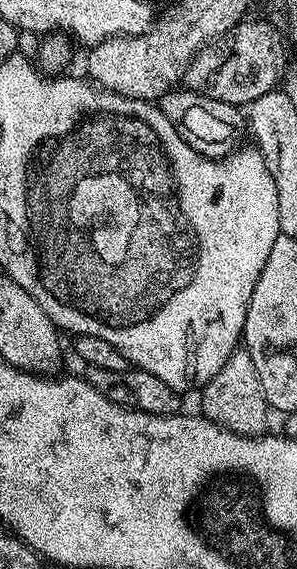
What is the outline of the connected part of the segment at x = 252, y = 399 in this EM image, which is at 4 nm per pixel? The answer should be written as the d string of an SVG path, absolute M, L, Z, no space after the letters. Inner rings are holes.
M238 346L230 353L216 374L200 389L199 395L201 395L202 408L200 408L200 411L203 413L205 419L215 422L219 427L226 428L229 432L234 432L240 436L259 436L268 429L265 427L269 424L271 409L268 402L265 401L263 386L255 374L255 362L251 362L251 354L244 346Z

